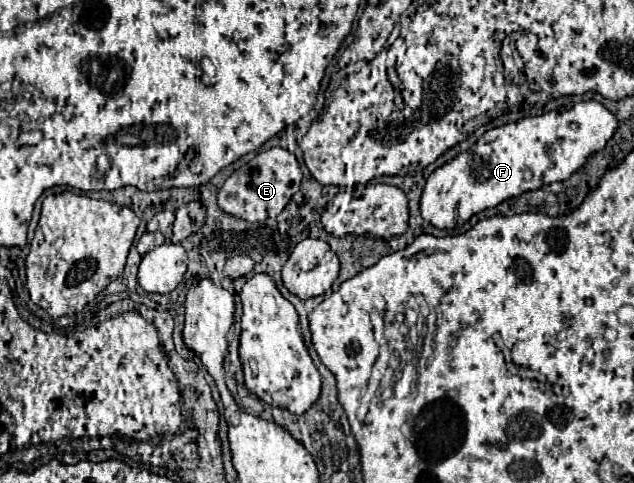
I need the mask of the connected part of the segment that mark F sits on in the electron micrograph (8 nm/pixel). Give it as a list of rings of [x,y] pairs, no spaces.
[[[597,100],[575,102],[563,112],[527,116],[491,128],[469,150],[459,152],[427,178],[421,194],[421,216],[435,228],[451,230],[463,226],[473,214],[493,208],[507,198],[551,182],[563,182],[577,172],[593,152],[607,144],[615,128],[615,114]]]

